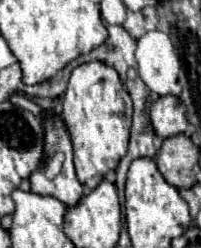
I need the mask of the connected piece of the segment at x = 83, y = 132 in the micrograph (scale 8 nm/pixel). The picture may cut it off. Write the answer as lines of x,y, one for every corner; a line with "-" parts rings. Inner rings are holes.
88,62
74,68
64,100
62,100
62,120
66,122
72,146
74,164
78,180
92,190
100,178
116,170
120,158
128,150
128,134
132,124
132,100
118,72
102,62

